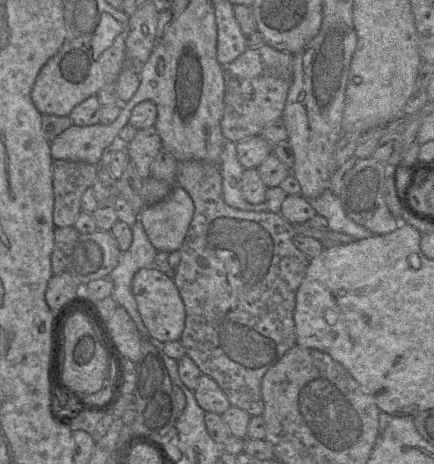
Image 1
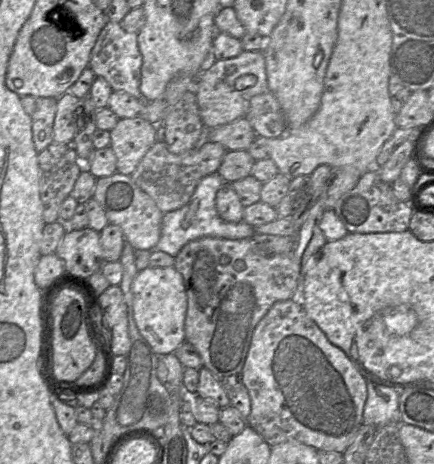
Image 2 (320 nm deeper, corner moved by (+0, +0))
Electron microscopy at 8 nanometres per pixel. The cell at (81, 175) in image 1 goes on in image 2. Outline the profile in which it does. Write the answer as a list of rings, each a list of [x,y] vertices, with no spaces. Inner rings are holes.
[[[53,142],[38,153],[38,164],[43,219],[47,224],[59,220],[61,204],[81,173],[81,162],[72,145]]]

